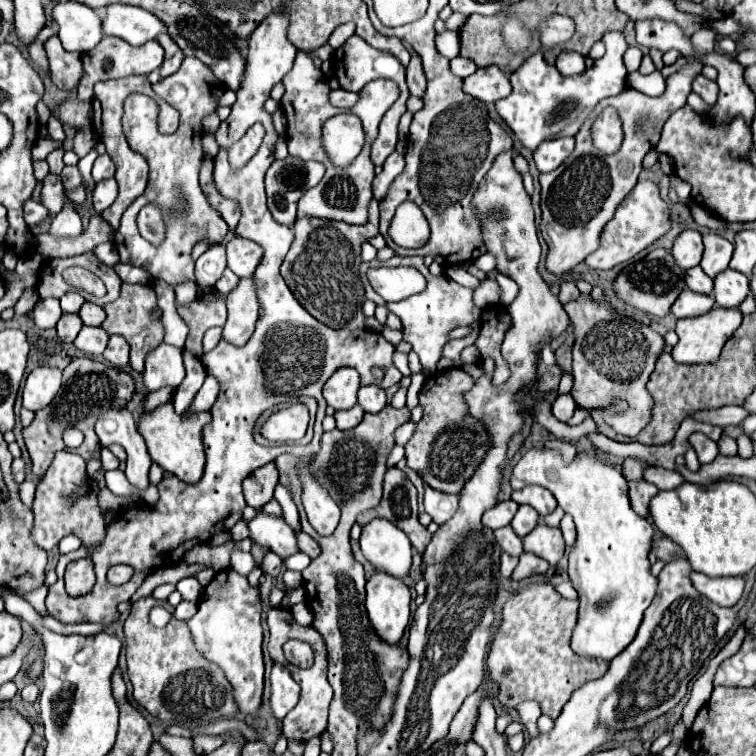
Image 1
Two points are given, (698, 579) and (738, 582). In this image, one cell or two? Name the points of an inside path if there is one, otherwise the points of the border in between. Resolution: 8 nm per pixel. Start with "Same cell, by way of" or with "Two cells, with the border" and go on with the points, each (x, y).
Same cell, by way of (715, 586)

